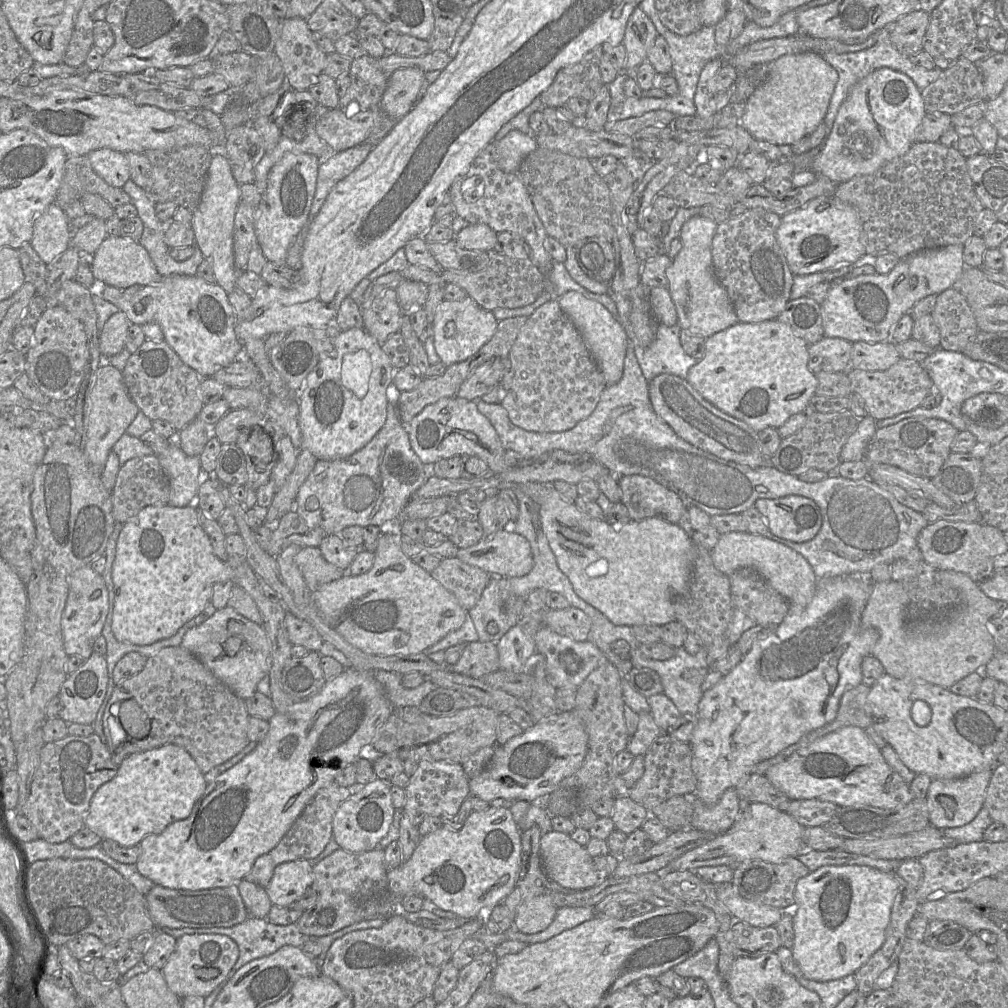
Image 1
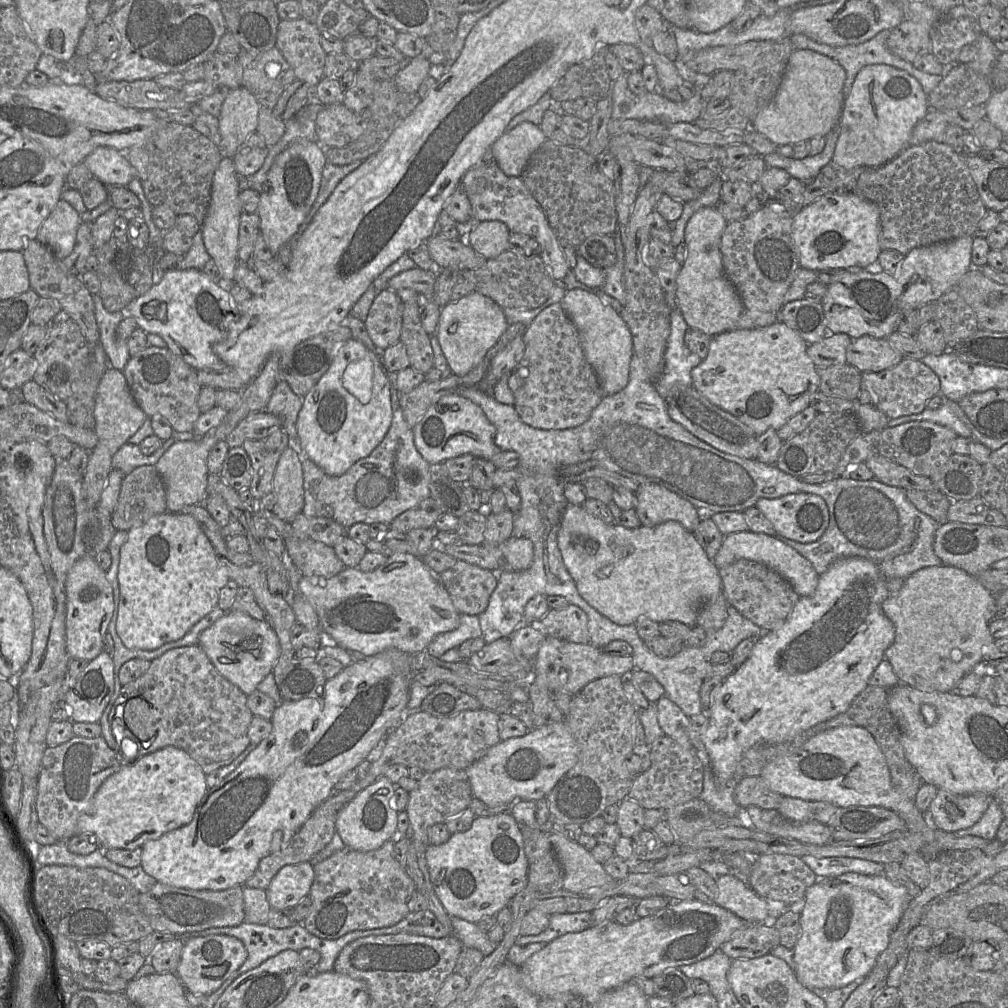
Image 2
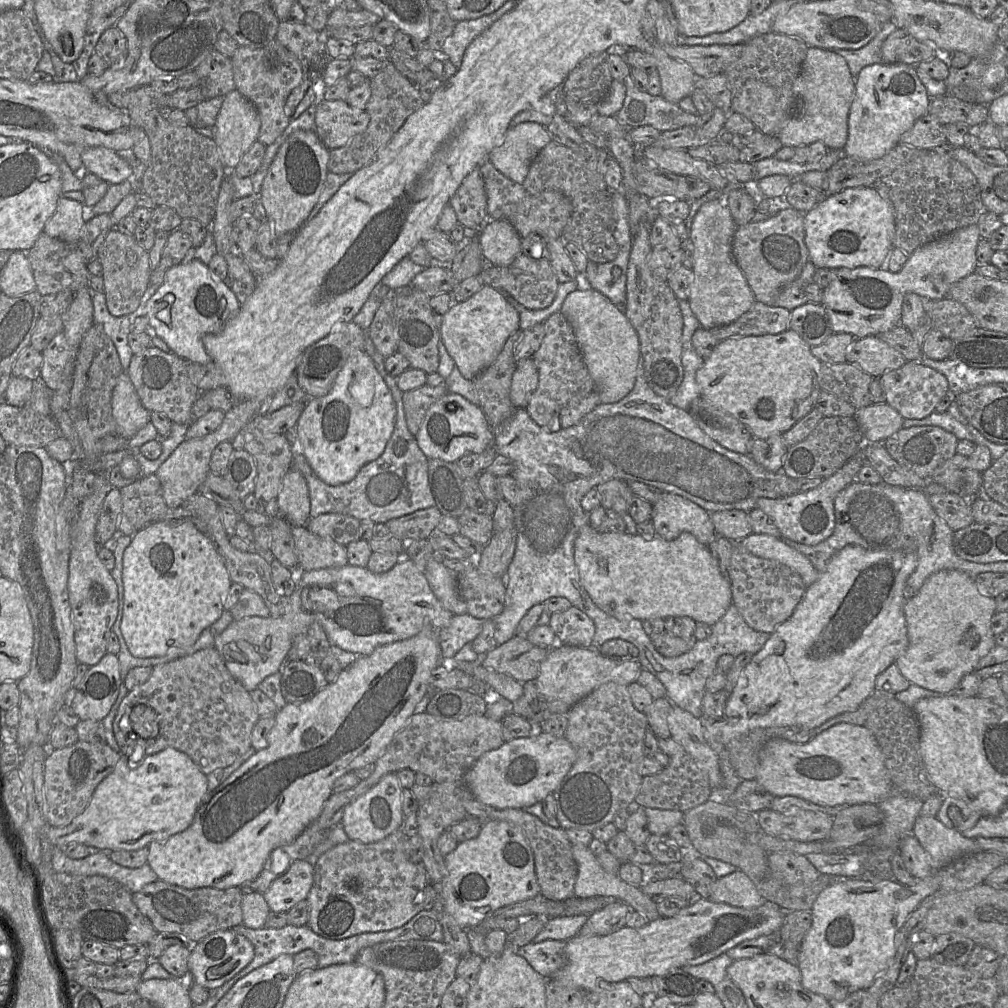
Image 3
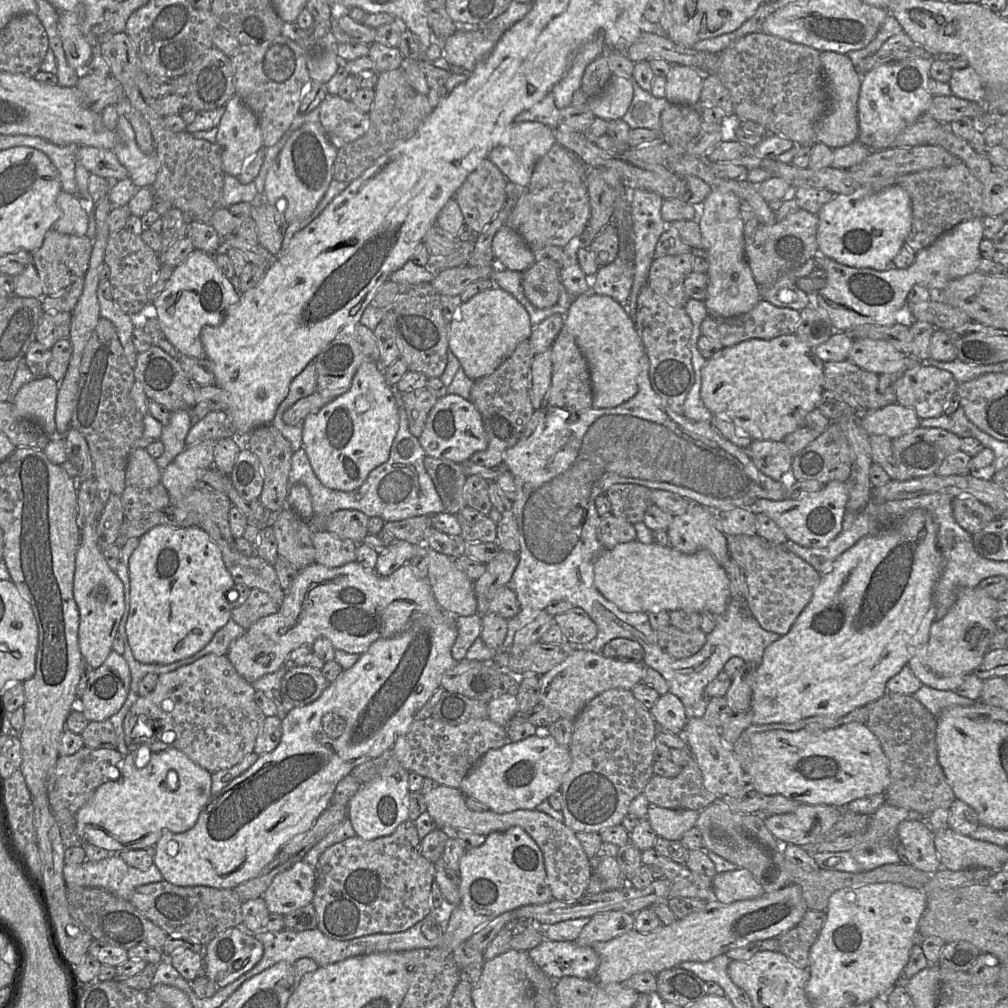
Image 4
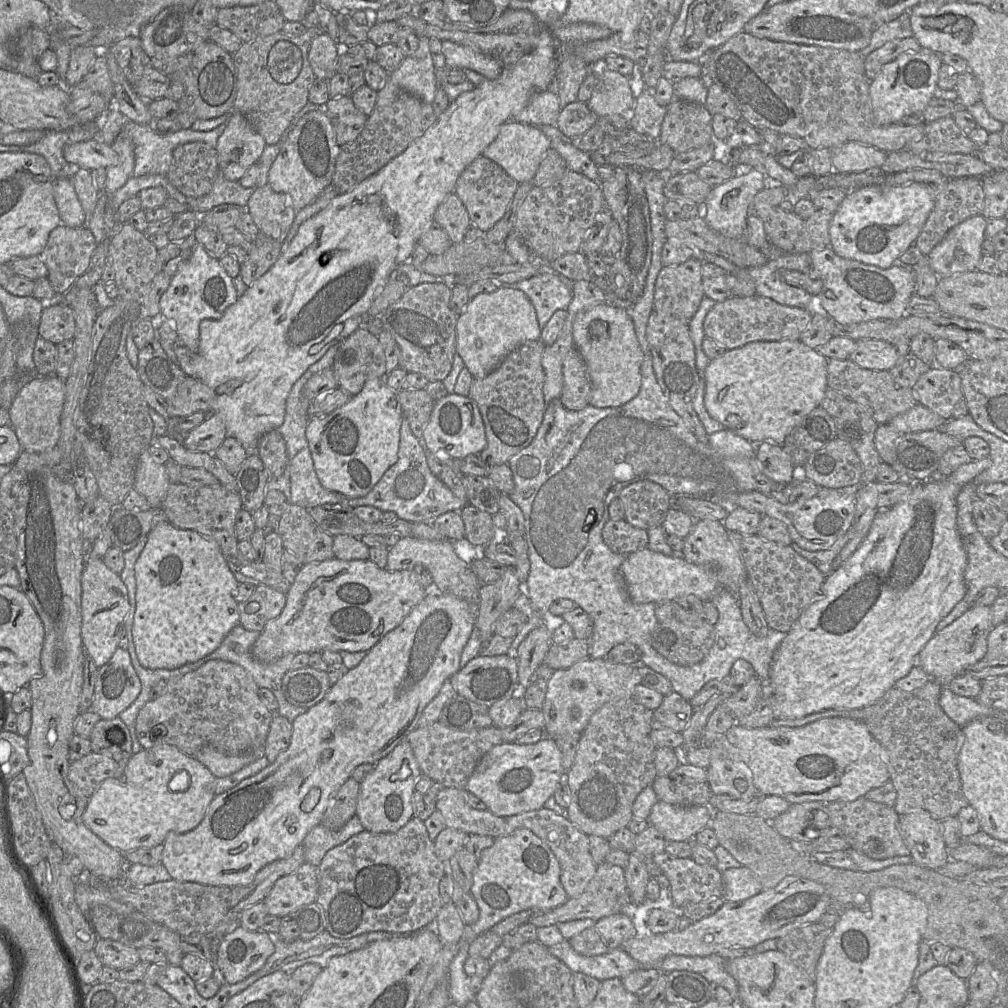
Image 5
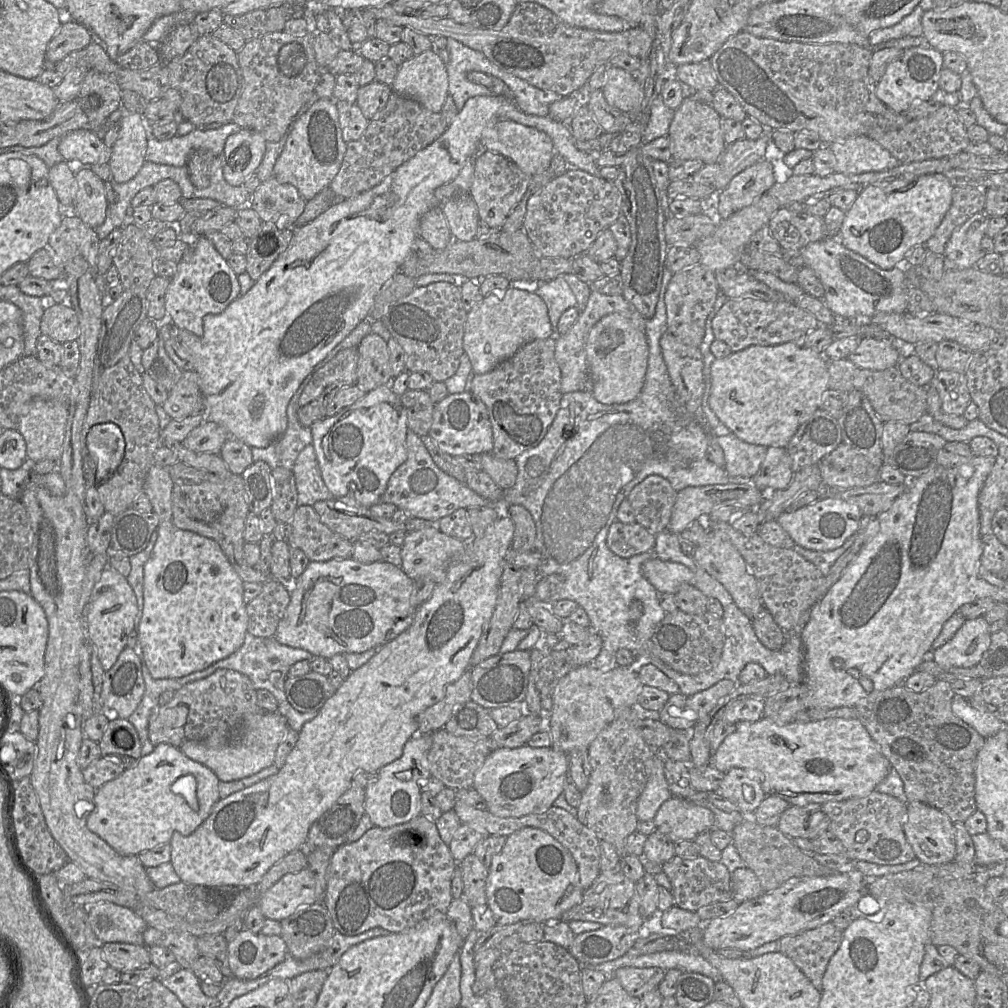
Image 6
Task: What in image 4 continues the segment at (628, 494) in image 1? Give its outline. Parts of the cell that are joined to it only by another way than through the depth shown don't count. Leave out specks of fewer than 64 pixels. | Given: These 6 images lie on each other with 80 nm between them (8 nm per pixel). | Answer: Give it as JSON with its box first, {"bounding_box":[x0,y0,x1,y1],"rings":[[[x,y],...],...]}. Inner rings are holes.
{"bounding_box":[667,501,729,564],"rings":[[[691,501],[686,512],[676,515],[667,528],[671,546],[685,554],[706,549],[723,564],[729,559],[727,535],[720,529],[713,510]]]}

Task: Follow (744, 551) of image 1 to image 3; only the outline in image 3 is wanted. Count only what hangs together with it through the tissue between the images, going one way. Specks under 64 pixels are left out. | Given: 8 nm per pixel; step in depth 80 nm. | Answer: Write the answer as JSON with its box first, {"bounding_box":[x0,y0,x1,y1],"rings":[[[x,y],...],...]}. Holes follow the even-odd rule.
{"bounding_box":[738,533,819,588],"rings":[[[752,533],[738,544],[754,556],[790,567],[802,577],[807,588],[818,579],[819,572],[806,556],[774,536]]]}

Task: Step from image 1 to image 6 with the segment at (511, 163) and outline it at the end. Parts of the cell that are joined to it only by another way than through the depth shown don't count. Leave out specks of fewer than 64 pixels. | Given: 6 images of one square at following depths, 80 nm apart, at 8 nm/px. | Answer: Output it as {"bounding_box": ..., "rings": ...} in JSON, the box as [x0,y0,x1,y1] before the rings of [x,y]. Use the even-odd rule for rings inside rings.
{"bounding_box":[483,120,555,177],"rings":[[[499,120],[496,123],[491,130],[491,137],[483,141],[483,149],[506,157],[531,177],[548,169],[555,154],[552,140],[547,134],[511,120]]]}

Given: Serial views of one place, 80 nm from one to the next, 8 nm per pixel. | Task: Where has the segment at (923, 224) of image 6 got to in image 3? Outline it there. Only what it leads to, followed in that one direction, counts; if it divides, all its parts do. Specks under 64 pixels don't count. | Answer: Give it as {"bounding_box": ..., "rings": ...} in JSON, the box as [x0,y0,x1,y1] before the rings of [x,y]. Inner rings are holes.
{"bounding_box":[804,186,895,269],"rings":[[[874,186],[846,188],[825,196],[814,208],[804,214],[805,244],[809,252],[809,261],[817,268],[861,266],[879,269],[893,248],[895,216],[892,205],[878,193]]]}

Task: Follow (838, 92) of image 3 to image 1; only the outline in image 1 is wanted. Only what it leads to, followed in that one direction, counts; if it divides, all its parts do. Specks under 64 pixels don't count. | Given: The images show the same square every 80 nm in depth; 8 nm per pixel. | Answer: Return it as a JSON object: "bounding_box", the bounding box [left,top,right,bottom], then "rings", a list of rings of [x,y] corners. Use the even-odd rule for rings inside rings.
{"bounding_box":[740,52,838,145],"rings":[[[815,52],[783,55],[767,64],[767,75],[745,102],[740,125],[757,140],[793,145],[824,121],[838,72]]]}

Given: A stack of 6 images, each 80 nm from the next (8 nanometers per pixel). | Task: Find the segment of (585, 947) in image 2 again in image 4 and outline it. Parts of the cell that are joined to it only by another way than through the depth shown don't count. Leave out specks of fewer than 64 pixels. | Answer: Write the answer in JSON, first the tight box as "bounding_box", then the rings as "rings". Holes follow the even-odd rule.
{"bounding_box":[592,885,807,985],"rings":[[[788,885],[758,898],[729,904],[709,899],[703,910],[671,924],[662,924],[651,932],[639,933],[632,929],[609,941],[595,943],[592,948],[599,956],[595,980],[603,985],[622,983],[634,974],[658,974],[684,961],[705,962],[751,942],[778,938],[798,926],[807,910],[798,885]]]}

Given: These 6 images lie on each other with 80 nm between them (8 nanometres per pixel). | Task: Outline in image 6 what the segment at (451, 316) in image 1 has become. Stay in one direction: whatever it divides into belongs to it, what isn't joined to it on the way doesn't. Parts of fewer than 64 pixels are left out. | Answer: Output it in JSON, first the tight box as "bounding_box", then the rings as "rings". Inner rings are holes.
{"bounding_box":[463,287,556,375],"rings":[[[518,287],[490,293],[468,312],[463,337],[463,349],[475,375],[494,370],[512,357],[524,344],[556,335],[543,299],[535,292]]]}

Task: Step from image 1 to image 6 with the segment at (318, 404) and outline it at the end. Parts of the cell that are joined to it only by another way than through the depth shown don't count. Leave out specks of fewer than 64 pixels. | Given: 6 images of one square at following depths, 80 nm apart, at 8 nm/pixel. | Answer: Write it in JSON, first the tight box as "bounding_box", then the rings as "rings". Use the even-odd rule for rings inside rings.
{"bounding_box":[312,385,408,509],"rings":[[[389,385],[379,386],[353,405],[338,414],[312,424],[312,445],[323,481],[335,498],[349,498],[351,502],[369,509],[381,502],[393,472],[407,460],[406,436],[408,432],[407,414],[400,397],[392,392]]]}

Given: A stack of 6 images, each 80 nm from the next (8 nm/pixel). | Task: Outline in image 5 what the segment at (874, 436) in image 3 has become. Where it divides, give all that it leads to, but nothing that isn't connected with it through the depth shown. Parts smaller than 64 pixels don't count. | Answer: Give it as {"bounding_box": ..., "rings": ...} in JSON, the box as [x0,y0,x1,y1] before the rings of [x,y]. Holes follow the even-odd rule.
{"bounding_box":[889,404,949,435],"rings":[[[917,404],[907,412],[892,418],[889,424],[903,435],[937,429],[947,420],[949,419],[944,419],[930,409]]]}

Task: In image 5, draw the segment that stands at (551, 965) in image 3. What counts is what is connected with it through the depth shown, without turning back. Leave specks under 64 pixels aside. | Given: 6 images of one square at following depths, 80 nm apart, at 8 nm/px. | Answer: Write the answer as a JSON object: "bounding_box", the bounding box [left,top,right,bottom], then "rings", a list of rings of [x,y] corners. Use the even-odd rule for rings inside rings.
{"bounding_box":[548,939,642,981],"rings":[[[566,939],[548,948],[550,953],[563,961],[573,973],[581,972],[599,981],[622,978],[629,972],[642,968],[641,964],[622,948],[597,956],[585,956],[575,951]]]}

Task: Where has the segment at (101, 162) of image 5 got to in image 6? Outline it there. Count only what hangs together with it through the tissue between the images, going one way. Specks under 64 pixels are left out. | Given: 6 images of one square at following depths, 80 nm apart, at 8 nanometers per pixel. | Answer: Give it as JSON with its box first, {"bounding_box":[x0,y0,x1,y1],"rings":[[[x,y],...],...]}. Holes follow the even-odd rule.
{"bounding_box":[58,128,112,167],"rings":[[[81,128],[61,137],[58,151],[65,161],[80,167],[109,164],[112,148],[108,148],[96,132]]]}

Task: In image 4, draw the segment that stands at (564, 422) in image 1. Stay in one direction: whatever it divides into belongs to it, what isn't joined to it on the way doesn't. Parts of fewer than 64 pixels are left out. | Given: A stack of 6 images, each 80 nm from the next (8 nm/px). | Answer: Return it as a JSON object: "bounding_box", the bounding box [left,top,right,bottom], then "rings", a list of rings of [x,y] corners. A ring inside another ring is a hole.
{"bounding_box":[544,326,593,417],"rings":[[[565,326],[550,347],[552,376],[550,387],[545,394],[544,407],[558,407],[567,410],[572,417],[592,407],[593,391],[588,364],[573,336]]]}

